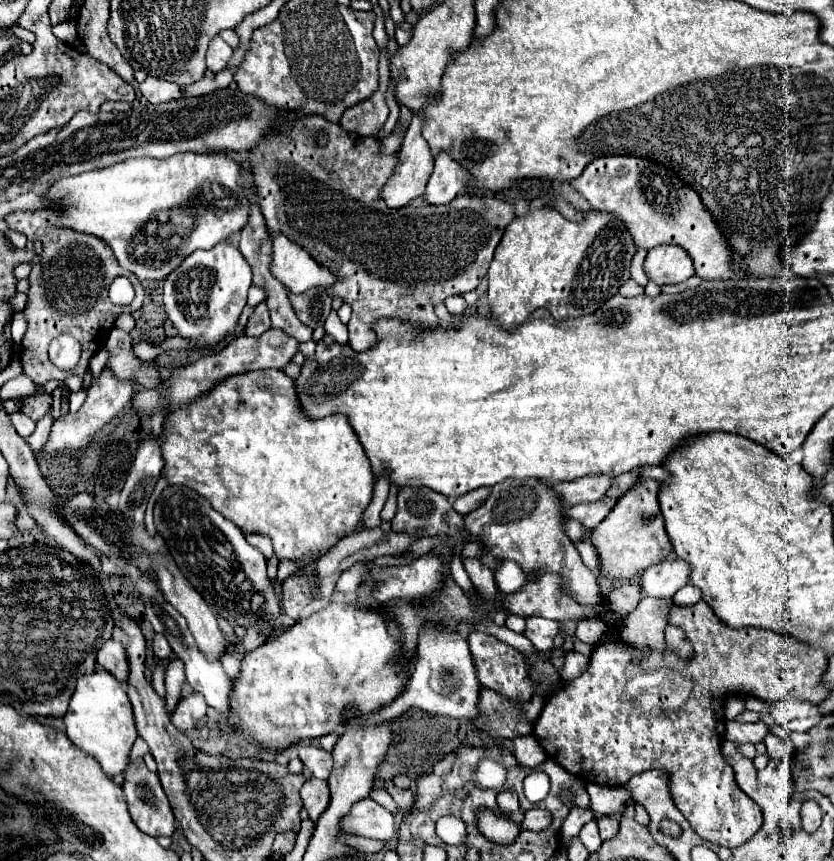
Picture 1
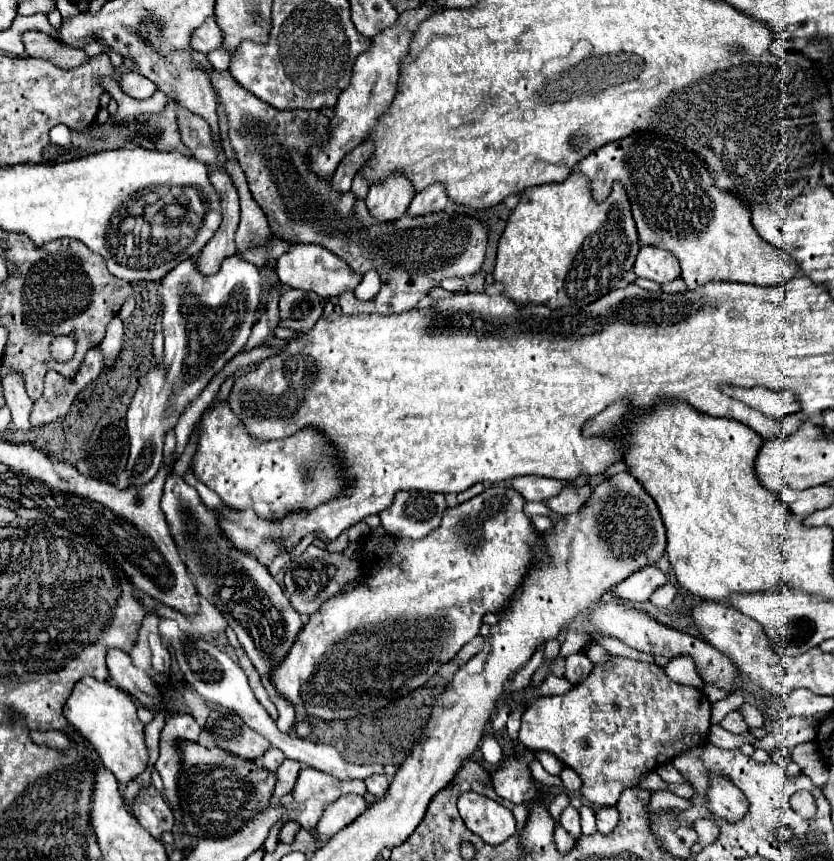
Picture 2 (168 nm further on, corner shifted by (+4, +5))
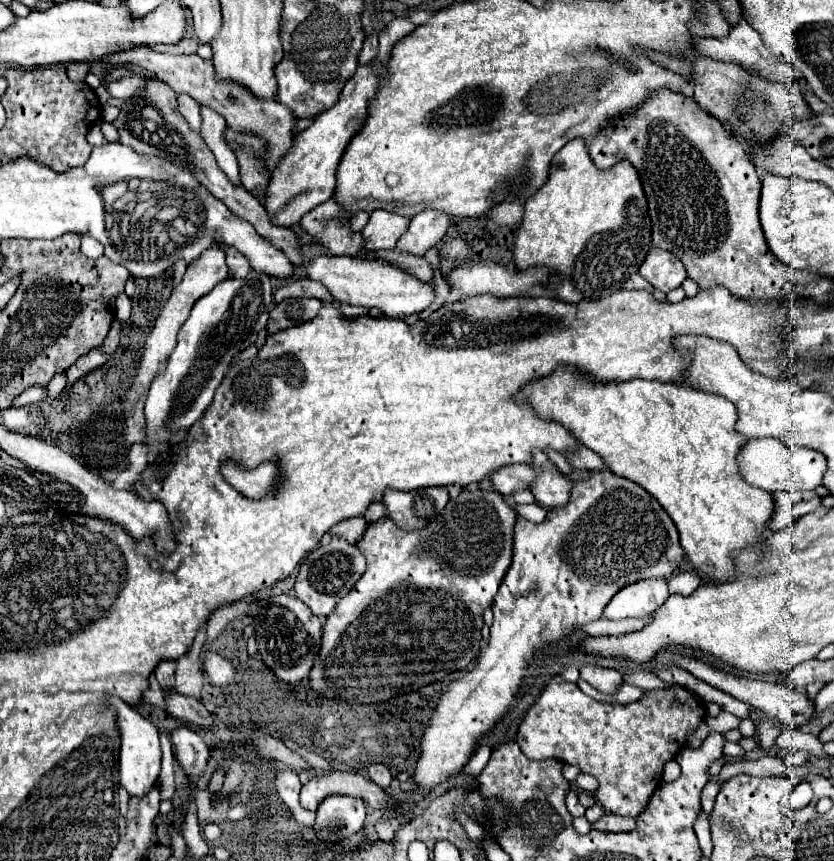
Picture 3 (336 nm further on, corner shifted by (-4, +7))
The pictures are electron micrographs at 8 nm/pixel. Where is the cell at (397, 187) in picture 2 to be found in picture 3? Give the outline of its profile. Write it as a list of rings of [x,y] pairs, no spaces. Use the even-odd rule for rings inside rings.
[[[374,210],[368,224],[362,230],[368,250],[392,250],[410,224],[408,216],[400,216],[392,210]]]

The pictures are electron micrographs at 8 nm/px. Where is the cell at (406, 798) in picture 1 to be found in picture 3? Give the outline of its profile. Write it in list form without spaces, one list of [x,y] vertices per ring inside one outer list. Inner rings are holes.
[[[370,764],[368,766],[368,776],[380,788],[388,788],[390,782],[392,782],[392,774],[390,774],[390,770],[384,764]]]

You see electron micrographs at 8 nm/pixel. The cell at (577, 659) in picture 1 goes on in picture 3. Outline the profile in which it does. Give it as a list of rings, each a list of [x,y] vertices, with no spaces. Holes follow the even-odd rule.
[[[582,664],[580,666],[580,678],[584,678],[588,684],[592,684],[596,690],[612,694],[616,688],[624,682],[622,674],[614,668],[600,668],[592,664]]]

